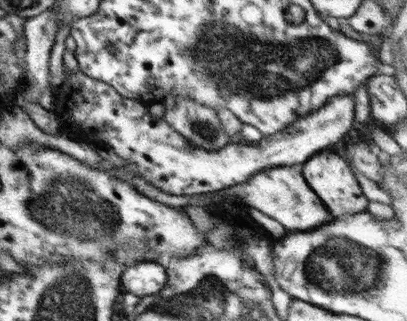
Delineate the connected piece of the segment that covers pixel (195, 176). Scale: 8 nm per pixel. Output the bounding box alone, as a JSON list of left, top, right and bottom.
[54,67,355,196]

